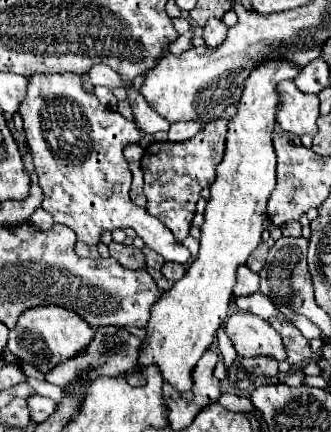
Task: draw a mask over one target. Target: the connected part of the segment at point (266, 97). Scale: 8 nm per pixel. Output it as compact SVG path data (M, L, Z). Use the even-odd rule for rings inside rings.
M269 59L259 63L243 83L237 115L229 121L225 155L217 167L217 179L211 185L205 223L201 225L199 257L189 265L183 279L151 307L147 337L141 343L137 365L133 371L125 373L131 385L143 385L145 367L155 365L165 383L181 393L191 391L191 373L203 353L211 349L217 329L225 323L237 267L247 261L261 241L263 221L267 219L265 205L275 187L275 151L271 135L275 129L275 111L279 107L277 85L279 81L293 81L299 71L301 67L287 59Z

